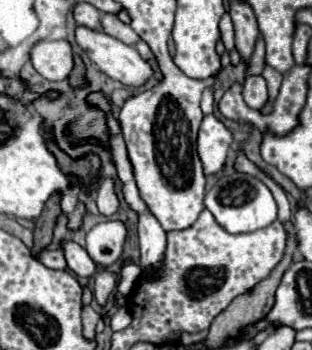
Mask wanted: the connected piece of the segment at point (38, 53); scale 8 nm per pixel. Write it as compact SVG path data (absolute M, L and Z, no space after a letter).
M40 40L32 46L30 60L38 74L48 80L64 80L68 78L74 62L72 62L72 48L68 40Z

